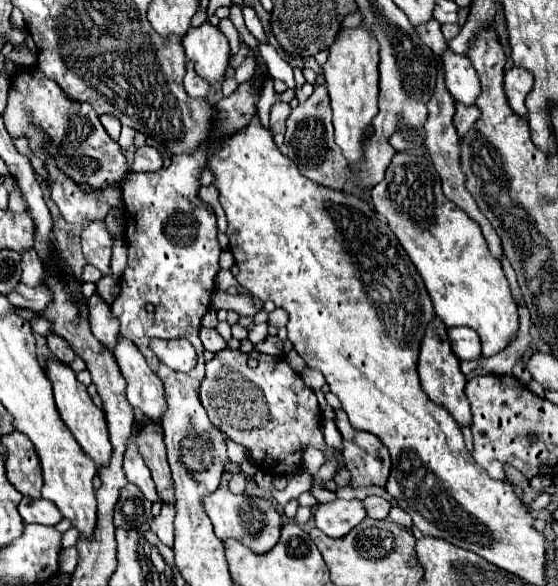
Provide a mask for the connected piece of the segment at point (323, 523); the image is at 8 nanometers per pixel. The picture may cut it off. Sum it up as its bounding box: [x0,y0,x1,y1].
[313,498,365,538]

